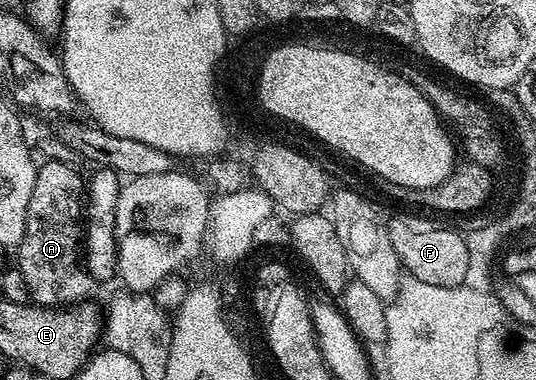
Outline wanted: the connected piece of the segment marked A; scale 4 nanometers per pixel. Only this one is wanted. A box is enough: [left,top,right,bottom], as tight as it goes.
[18,161,94,308]

